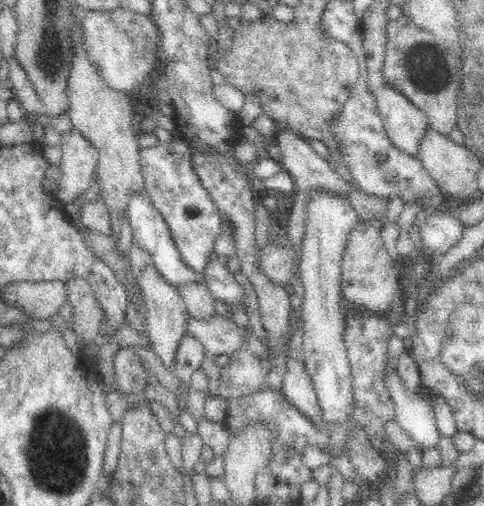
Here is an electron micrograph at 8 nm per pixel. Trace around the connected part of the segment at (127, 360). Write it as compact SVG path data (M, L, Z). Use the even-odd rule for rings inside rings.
M122 347L114 357L116 389L127 395L141 394L147 384L147 375L143 371L140 358L131 348Z

